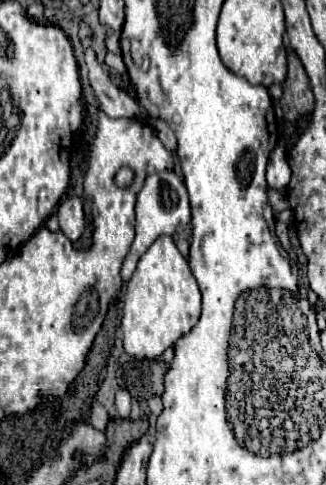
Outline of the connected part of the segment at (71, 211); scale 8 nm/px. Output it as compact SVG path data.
M79 196L65 198L57 208L59 226L69 240L77 240L83 234L85 218L83 218L83 204Z

